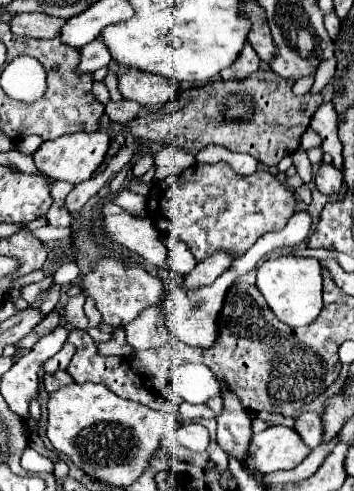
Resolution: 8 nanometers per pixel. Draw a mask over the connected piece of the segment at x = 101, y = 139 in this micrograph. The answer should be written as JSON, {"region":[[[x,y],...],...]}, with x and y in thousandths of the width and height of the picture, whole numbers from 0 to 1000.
{"region":[[[291,267],[184,275],[184,279],[167,279],[155,287],[127,287],[93,312],[93,328],[99,328],[99,340],[116,352],[138,356],[144,365],[167,365],[167,369],[189,369],[189,373],[218,377],[229,369],[246,369],[263,356],[263,348],[285,336],[302,303],[308,303],[308,279]]]}

